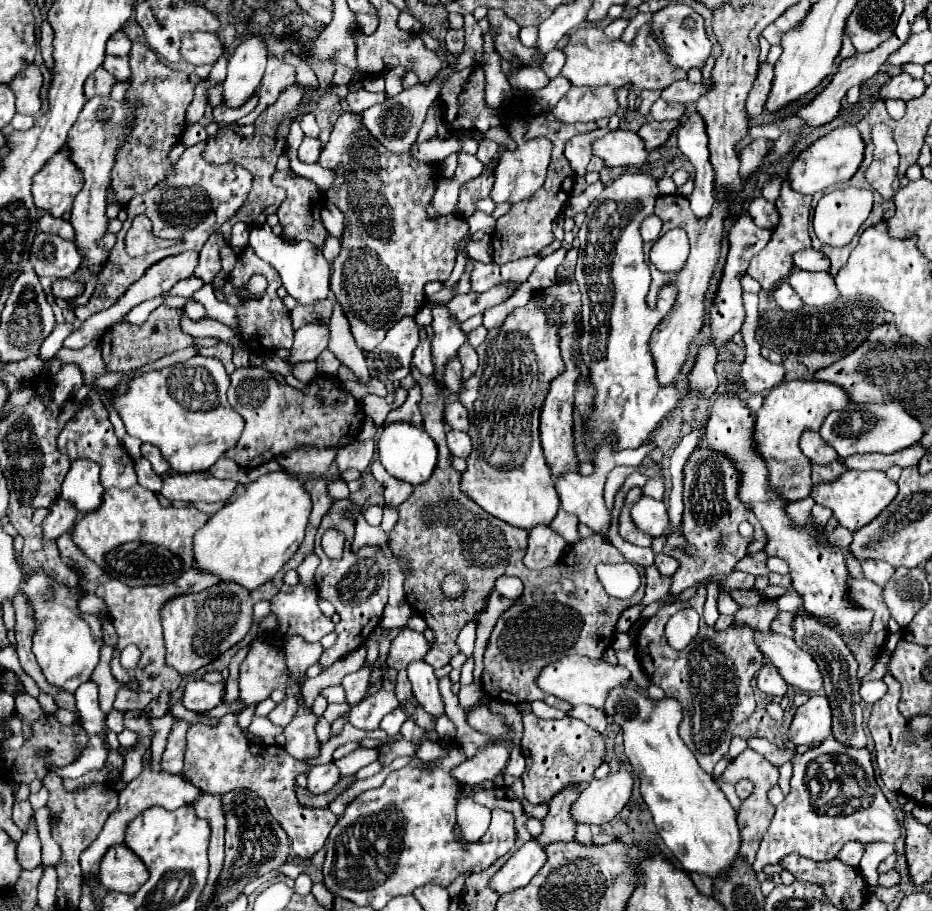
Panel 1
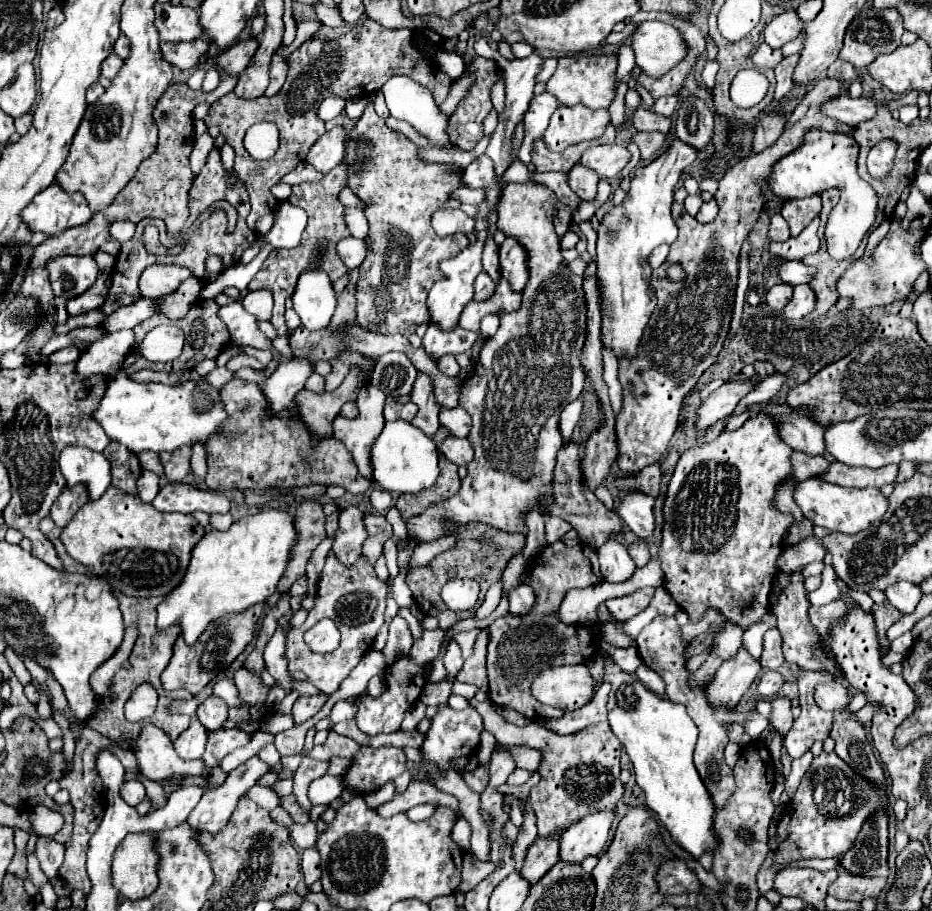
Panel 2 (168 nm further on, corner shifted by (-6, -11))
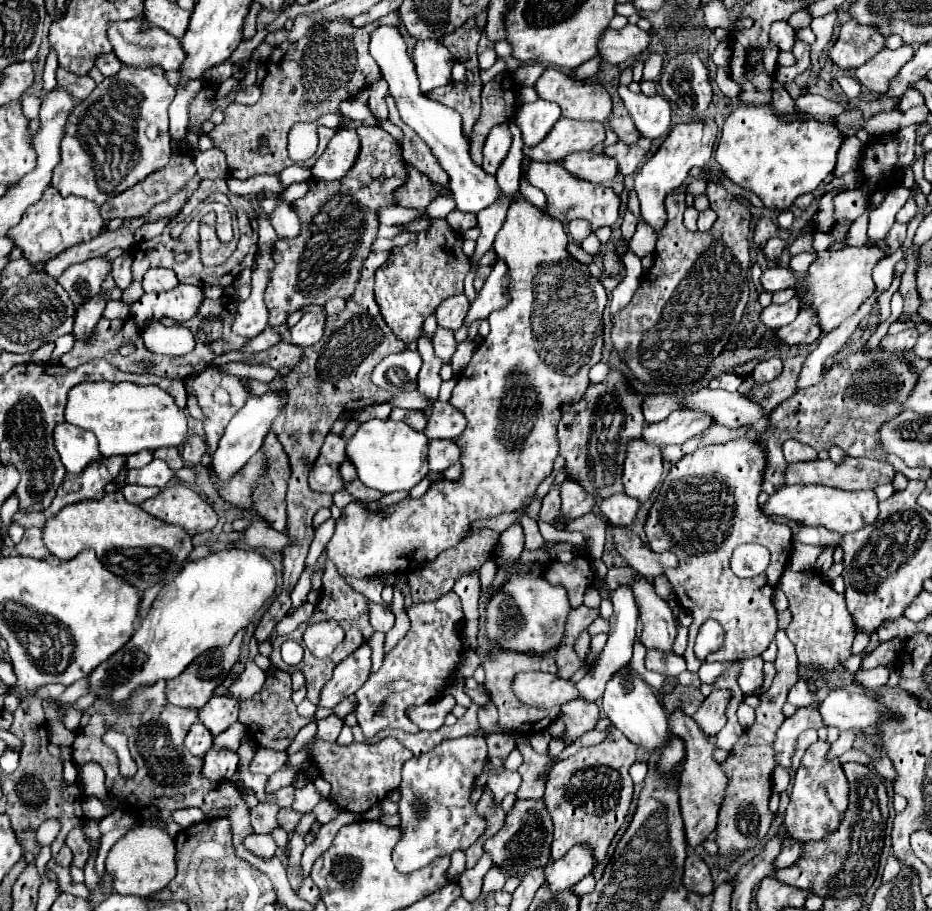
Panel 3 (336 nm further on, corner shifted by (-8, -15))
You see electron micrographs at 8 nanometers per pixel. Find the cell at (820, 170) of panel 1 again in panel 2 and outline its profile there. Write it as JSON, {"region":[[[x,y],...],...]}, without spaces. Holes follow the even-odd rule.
{"region":[[[808,129],[804,133],[804,141],[798,149],[784,155],[780,163],[774,165],[768,177],[768,189],[782,197],[782,199],[804,199],[810,195],[820,195],[830,187],[840,189],[840,203],[832,209],[828,225],[826,225],[826,239],[828,239],[828,253],[836,259],[848,259],[858,249],[862,237],[874,223],[874,215],[878,209],[878,199],[874,189],[867,182],[862,181],[856,173],[856,159],[859,146],[852,135],[822,131],[822,129]]]}

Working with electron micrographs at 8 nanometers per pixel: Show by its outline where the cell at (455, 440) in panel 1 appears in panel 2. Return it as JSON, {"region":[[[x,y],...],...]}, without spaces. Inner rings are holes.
{"region":[[[448,435],[444,441],[440,441],[436,445],[438,453],[444,455],[448,461],[456,463],[456,465],[468,465],[472,461],[472,445],[468,443],[468,439],[460,439],[454,435]]]}

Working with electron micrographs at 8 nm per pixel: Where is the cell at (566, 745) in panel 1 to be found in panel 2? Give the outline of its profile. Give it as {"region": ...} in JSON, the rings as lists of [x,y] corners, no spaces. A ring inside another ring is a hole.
{"region":[[[470,699],[470,705],[484,719],[484,727],[496,737],[500,745],[528,745],[544,751],[544,761],[538,767],[542,781],[530,791],[530,803],[538,819],[538,837],[562,835],[572,823],[596,811],[614,811],[616,803],[624,795],[624,785],[620,781],[620,753],[622,743],[612,735],[608,721],[590,725],[574,735],[558,735],[548,731],[538,723],[528,723],[516,727],[504,721],[490,699],[478,701]]]}

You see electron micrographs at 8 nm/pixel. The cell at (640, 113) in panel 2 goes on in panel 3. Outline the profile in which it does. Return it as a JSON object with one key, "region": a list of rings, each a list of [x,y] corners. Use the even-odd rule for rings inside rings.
{"region":[[[626,115],[626,117],[612,117],[612,129],[616,131],[618,139],[624,141],[624,143],[636,143],[640,139],[640,135],[638,135],[630,115]]]}

